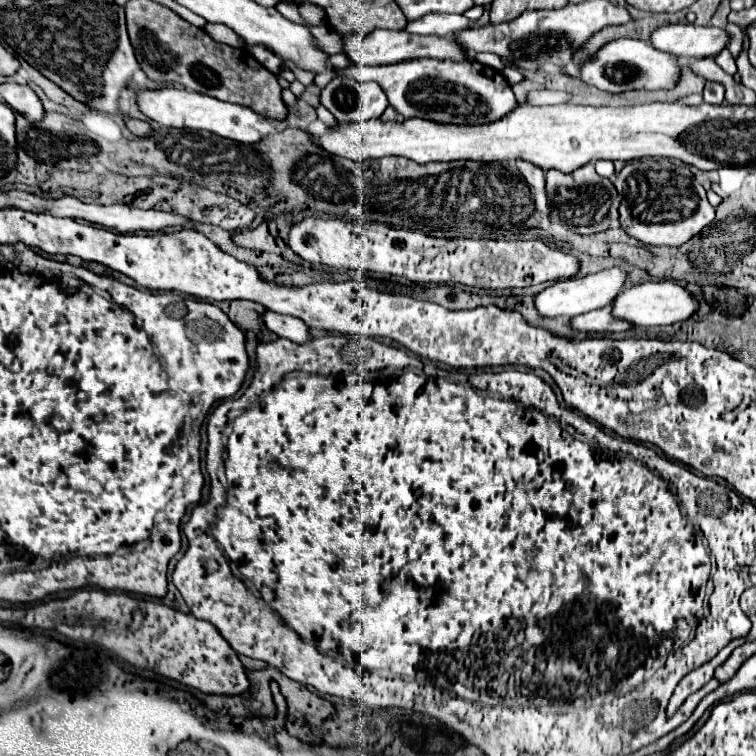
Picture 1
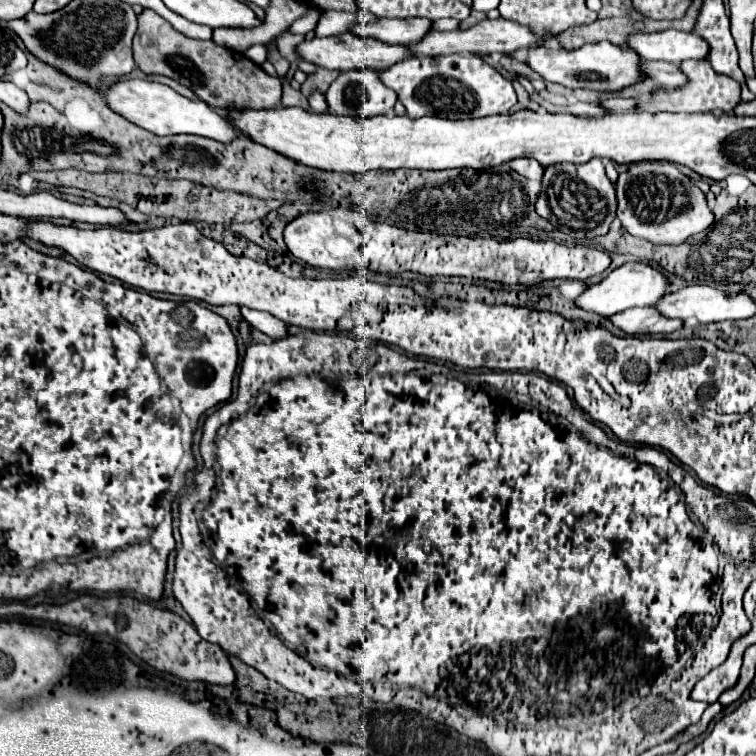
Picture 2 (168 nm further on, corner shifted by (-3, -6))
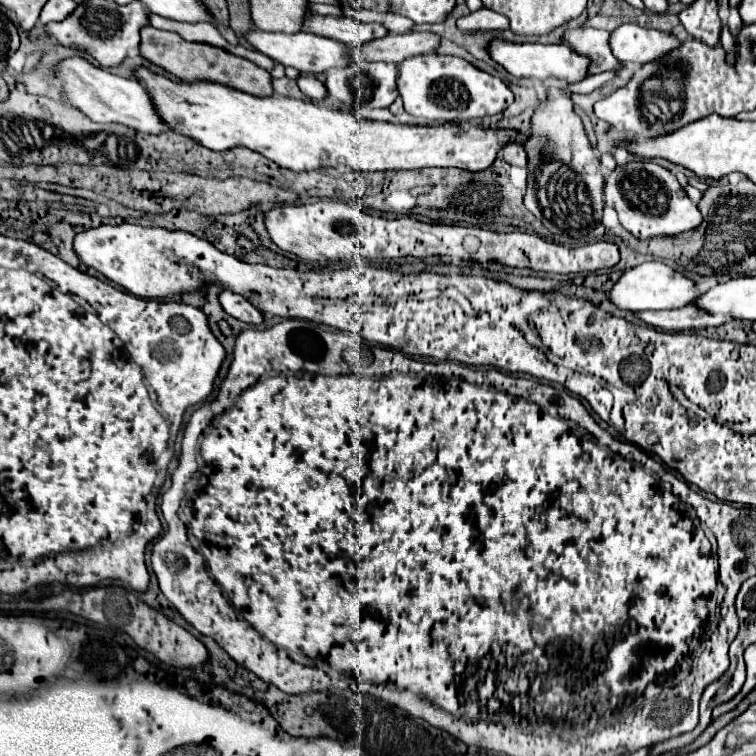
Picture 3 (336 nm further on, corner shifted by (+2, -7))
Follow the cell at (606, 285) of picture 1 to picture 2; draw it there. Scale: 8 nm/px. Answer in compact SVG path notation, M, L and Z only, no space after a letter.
M628 262L628 264L612 270L598 284L588 286L580 296L574 298L574 306L580 308L580 310L586 310L586 312L600 314L600 316L612 316L612 314L622 312L626 308L652 306L666 292L666 284L668 284L666 278L656 268L652 268L644 262Z

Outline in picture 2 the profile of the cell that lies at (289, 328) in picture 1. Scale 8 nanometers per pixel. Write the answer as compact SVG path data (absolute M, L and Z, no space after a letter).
M240 308L240 310L242 310L242 316L250 322L250 326L264 332L266 336L270 336L274 340L280 340L280 338L288 336L286 324L280 318L276 318L268 312L256 312L256 310L250 310L250 308Z

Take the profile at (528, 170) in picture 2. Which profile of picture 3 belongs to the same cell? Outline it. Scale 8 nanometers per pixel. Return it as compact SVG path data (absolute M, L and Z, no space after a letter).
M513 141L513 143L507 143L503 147L503 157L509 165L519 165L519 167L525 167L527 165L527 155L523 151L523 145Z

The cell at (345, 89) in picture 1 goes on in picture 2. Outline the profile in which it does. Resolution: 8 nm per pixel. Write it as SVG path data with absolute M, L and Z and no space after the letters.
M342 72L328 88L326 102L338 116L388 116L394 114L396 92L378 80L378 72Z

